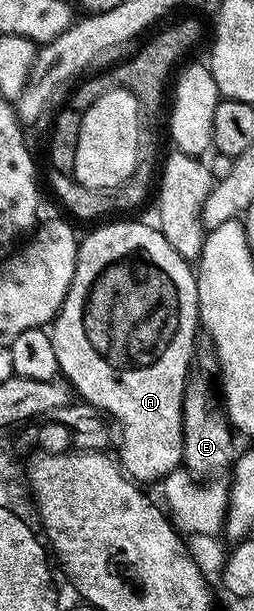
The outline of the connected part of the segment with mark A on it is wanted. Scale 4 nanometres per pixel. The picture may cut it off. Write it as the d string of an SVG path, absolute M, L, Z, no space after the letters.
M110 222L107 226L98 226L87 238L83 237L78 243L76 256L76 272L72 276L72 284L64 296L64 304L58 310L49 331L52 348L56 348L56 360L61 377L69 382L73 393L81 401L87 402L102 411L107 418L116 423L116 430L122 433L122 439L117 439L117 461L123 470L139 484L165 479L167 474L182 466L182 401L186 391L186 379L192 373L192 359L194 354L194 341L200 338L200 323L198 320L198 279L191 263L181 258L168 244L157 225L145 226L142 222Z

